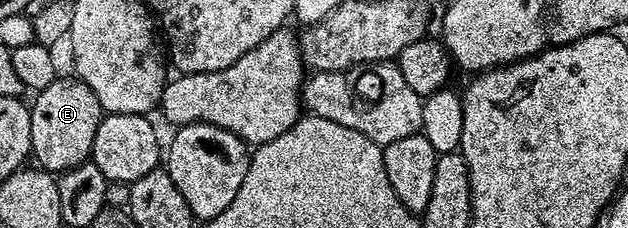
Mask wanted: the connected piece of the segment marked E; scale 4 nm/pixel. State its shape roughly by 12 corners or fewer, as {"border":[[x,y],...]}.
{"border":[[56,77],[30,104],[42,170],[90,160],[105,114],[78,77]]}

